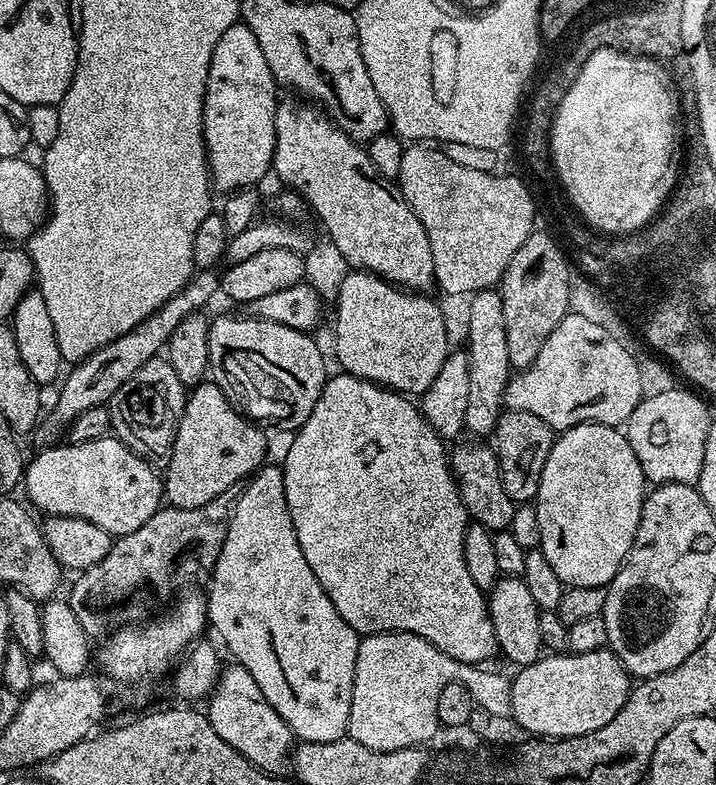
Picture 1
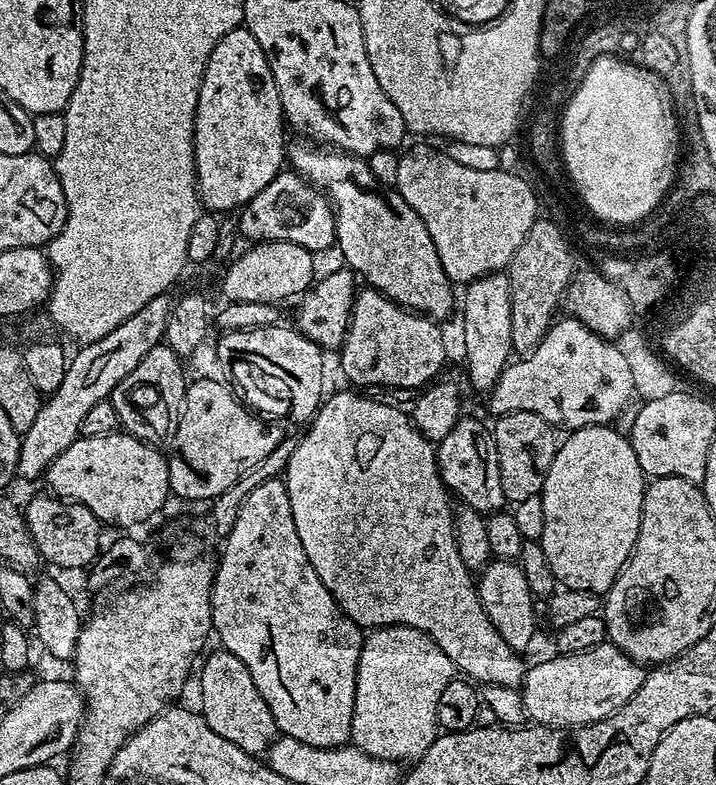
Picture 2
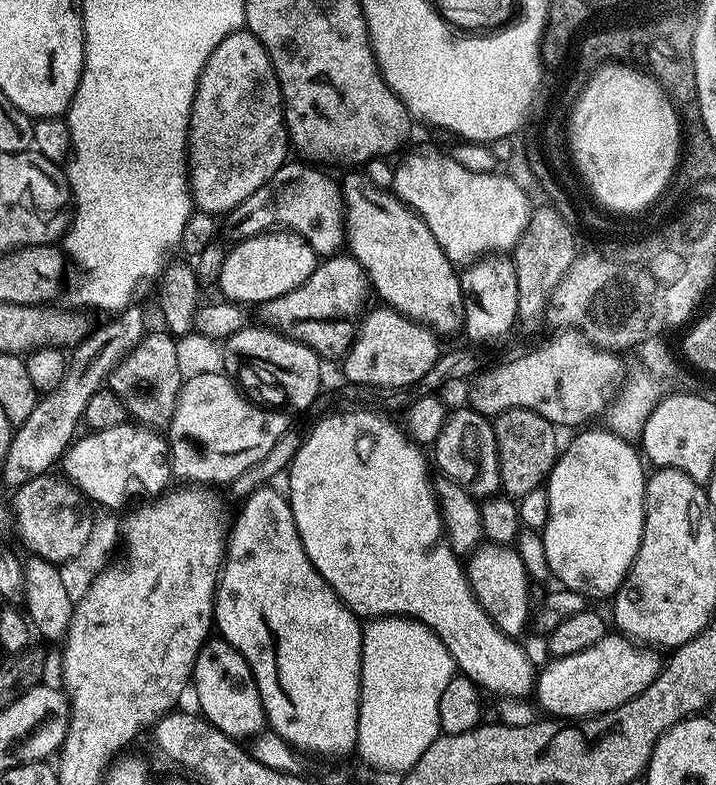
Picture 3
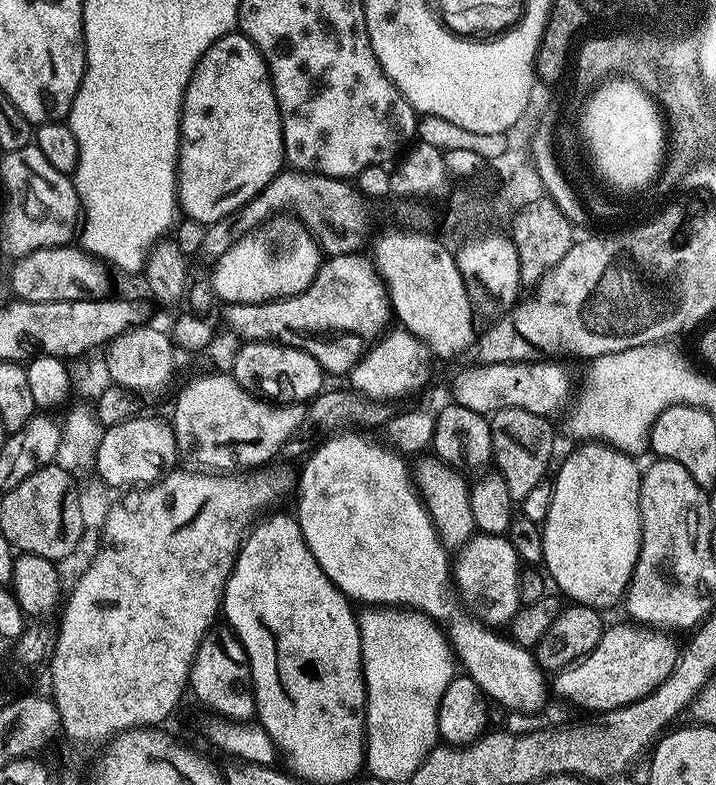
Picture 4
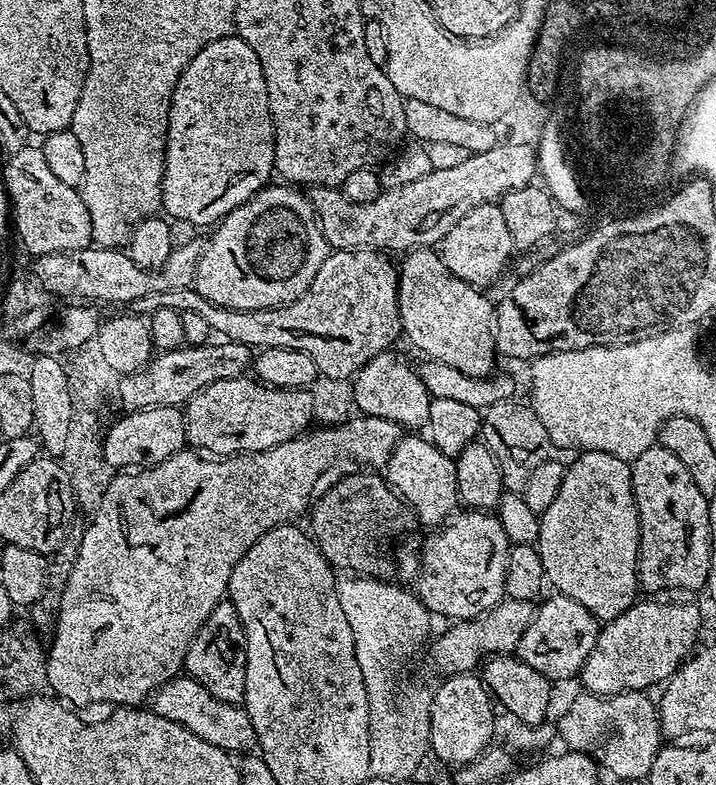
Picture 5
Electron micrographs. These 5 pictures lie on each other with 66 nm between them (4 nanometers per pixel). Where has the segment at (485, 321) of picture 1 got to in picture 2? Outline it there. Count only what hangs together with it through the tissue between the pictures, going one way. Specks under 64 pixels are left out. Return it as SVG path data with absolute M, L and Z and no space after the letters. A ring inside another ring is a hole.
M503 271L490 272L487 275L480 276L467 285L468 293L464 296L464 356L468 359L468 380L472 383L472 388L481 394L491 392L492 387L498 382L502 370L513 359L512 339L510 338L510 306L512 305L512 283L508 281L507 275Z

